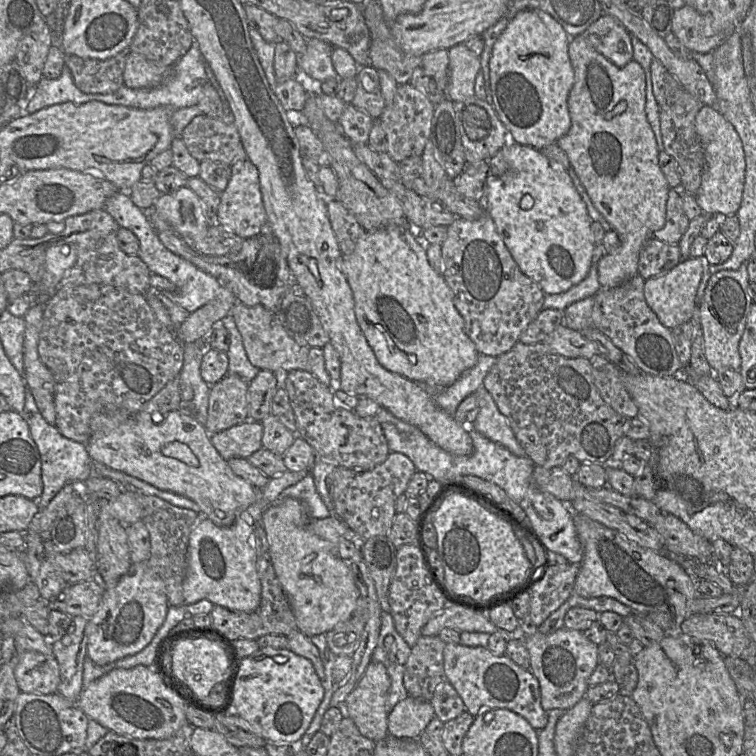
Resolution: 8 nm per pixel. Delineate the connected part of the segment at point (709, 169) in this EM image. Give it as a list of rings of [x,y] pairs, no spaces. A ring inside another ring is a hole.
[[[707,105],[697,113],[695,128],[704,150],[704,169],[695,200],[708,215],[736,215],[742,203],[746,169],[741,139],[732,124],[714,107]]]

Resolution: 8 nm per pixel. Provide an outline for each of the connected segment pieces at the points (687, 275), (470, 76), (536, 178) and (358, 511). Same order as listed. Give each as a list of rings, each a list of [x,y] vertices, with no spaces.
[[[699,258],[682,259],[664,275],[646,279],[643,293],[647,305],[656,314],[659,322],[669,330],[688,322],[693,316],[695,298],[704,272],[704,262]]]
[[[464,44],[448,49],[447,96],[453,102],[475,96],[475,81],[481,69],[480,57],[474,55]]]
[[[517,142],[512,145],[505,145],[502,148],[502,152],[503,157],[508,164],[508,170],[502,176],[488,177],[486,194],[484,196],[484,209],[494,221],[497,232],[501,236],[522,273],[536,282],[544,294],[558,294],[565,292],[572,286],[582,281],[587,275],[591,266],[591,258],[595,247],[594,237],[591,230],[591,224],[593,220],[589,216],[587,207],[578,191],[576,190],[567,170],[561,163],[544,156],[540,150],[527,145],[521,145]]]
[[[390,452],[383,463],[365,472],[337,467],[333,480],[334,514],[346,524],[358,541],[387,536],[397,514],[396,500],[405,493],[416,471],[413,462],[397,452]]]

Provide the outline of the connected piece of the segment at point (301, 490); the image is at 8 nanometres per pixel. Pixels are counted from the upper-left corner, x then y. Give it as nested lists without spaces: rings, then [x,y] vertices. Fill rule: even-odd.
[[[311,473],[295,485],[284,489],[280,494],[280,499],[286,497],[301,501],[306,506],[310,519],[323,519],[331,515],[316,489]]]

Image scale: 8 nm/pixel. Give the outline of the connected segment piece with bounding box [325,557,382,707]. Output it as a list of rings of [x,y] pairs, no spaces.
[[[359,557],[359,560],[346,562],[349,563],[356,586],[359,590],[356,608],[347,621],[339,623],[335,628],[325,633],[325,638],[328,647],[335,656],[352,657],[352,668],[345,683],[334,691],[330,701],[330,707],[338,707],[338,705],[344,703],[347,696],[357,686],[367,666],[372,661],[372,654],[377,645],[381,627],[382,609],[376,594],[373,579],[371,578],[364,559]]]

